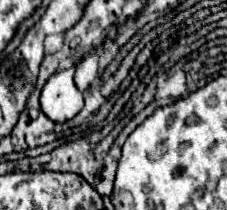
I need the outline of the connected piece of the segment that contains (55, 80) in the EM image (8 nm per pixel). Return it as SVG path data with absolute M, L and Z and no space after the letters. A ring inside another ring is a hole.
M74 67L56 71L44 85L40 95L42 111L54 123L70 121L82 107L82 93L74 85Z

